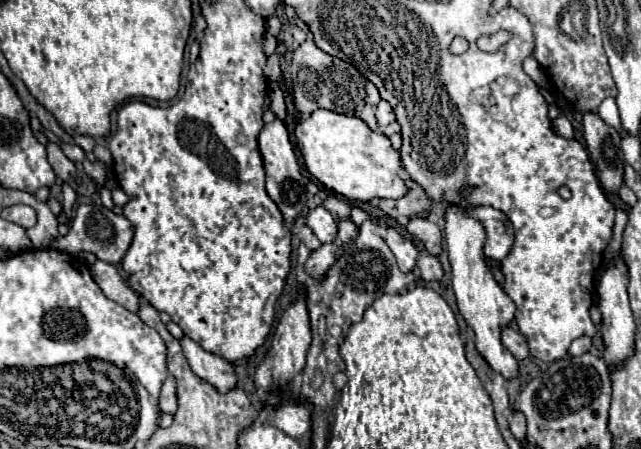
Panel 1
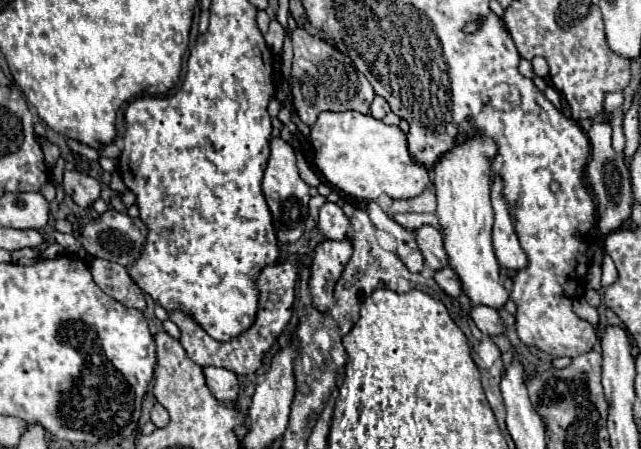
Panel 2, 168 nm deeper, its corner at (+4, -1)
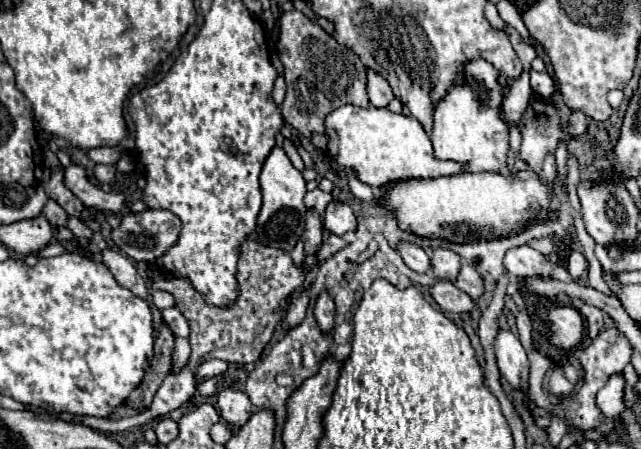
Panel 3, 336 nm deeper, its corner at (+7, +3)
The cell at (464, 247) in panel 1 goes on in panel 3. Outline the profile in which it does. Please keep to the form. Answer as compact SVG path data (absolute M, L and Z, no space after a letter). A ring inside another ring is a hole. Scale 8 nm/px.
M484 60L468 62L464 74L464 84L454 86L434 108L434 128L430 134L434 156L438 160L466 164L464 172L498 174L500 168L504 168L508 154L508 126L498 116L498 108L504 100L504 82L500 80L498 70Z

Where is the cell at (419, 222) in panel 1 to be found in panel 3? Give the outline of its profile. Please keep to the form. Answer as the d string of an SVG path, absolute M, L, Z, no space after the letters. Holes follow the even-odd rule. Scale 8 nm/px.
M432 248L432 274L440 280L454 280L460 270L460 256L454 250L448 248Z

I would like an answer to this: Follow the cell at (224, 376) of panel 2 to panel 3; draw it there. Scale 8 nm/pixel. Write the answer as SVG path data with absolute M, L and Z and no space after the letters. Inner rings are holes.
M220 388L218 392L218 410L220 416L230 424L230 426L242 426L250 414L252 414L252 404L248 400L248 396L240 390L234 388Z

